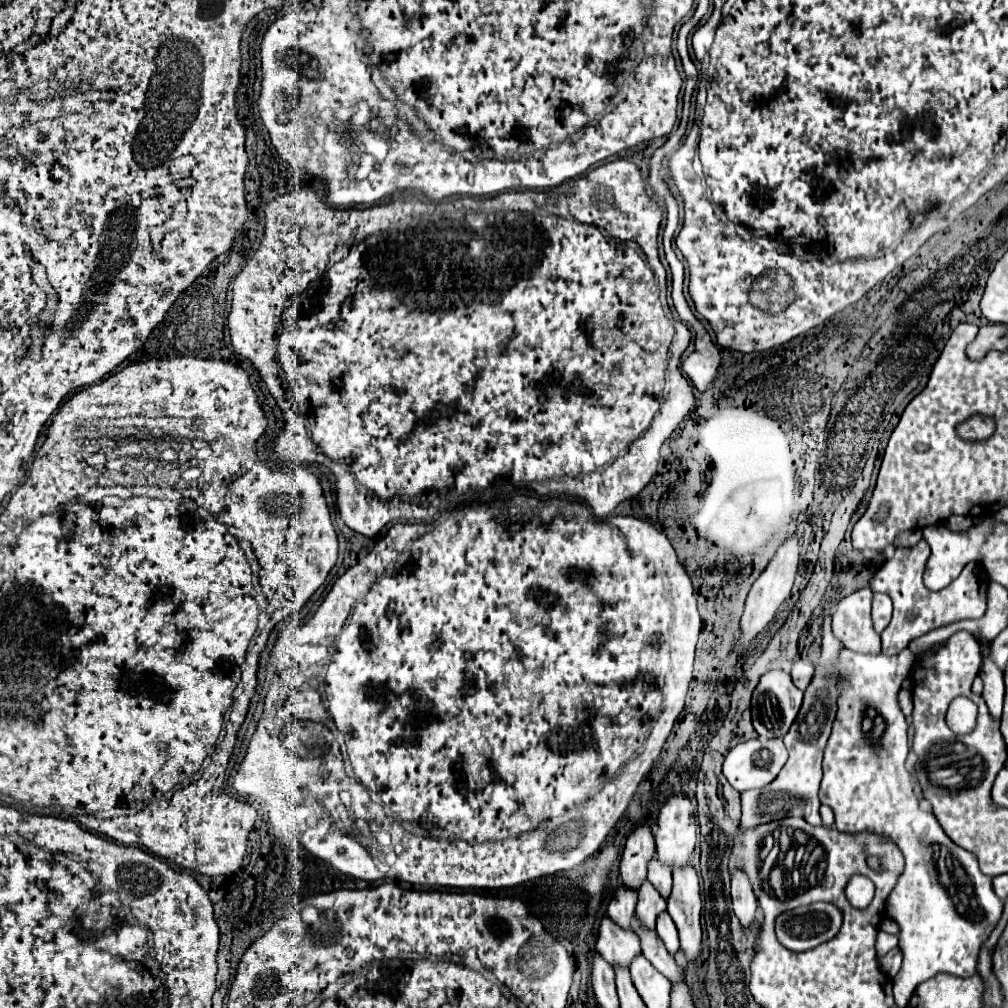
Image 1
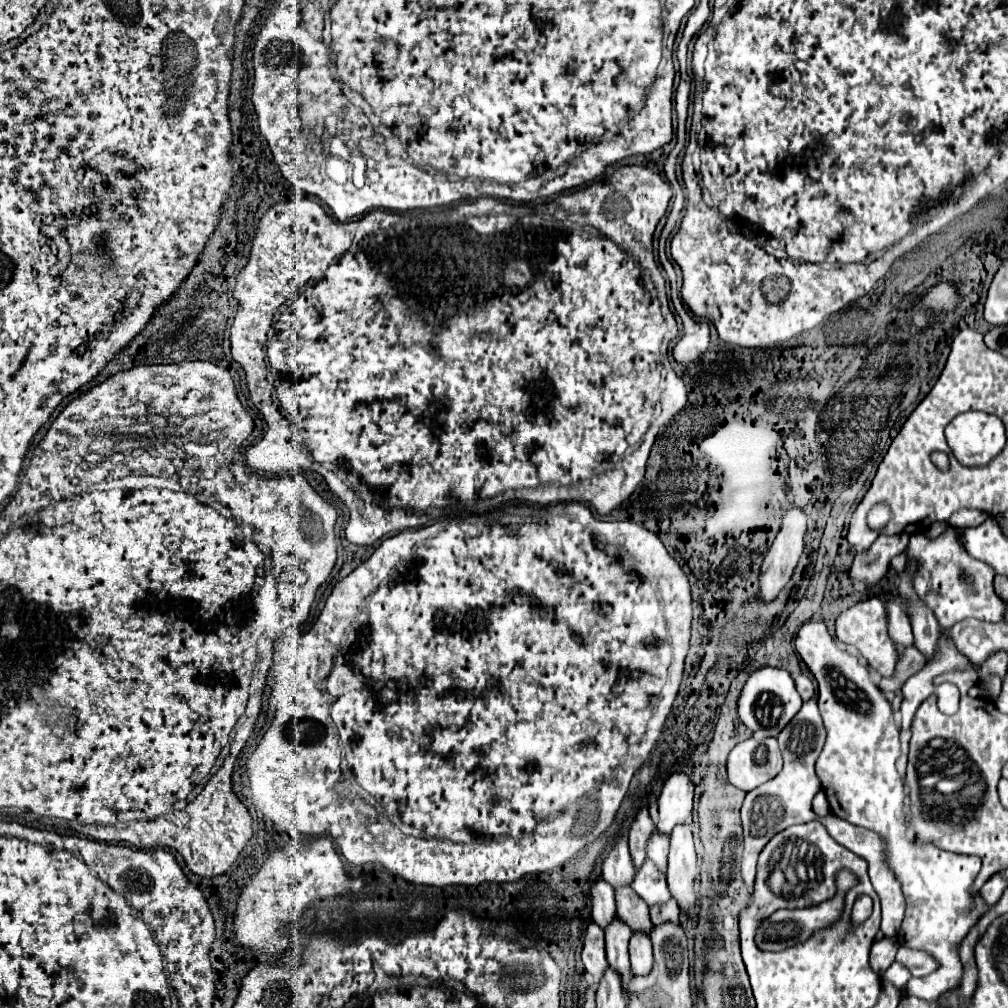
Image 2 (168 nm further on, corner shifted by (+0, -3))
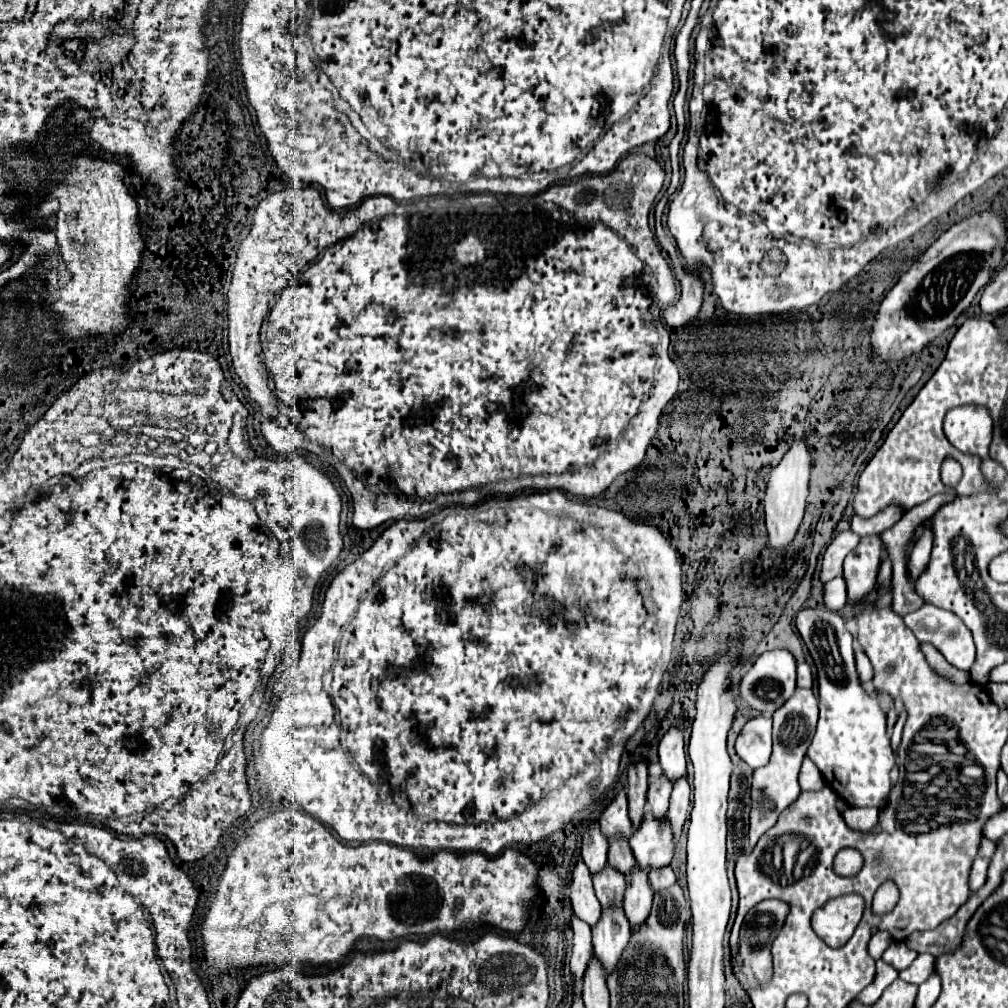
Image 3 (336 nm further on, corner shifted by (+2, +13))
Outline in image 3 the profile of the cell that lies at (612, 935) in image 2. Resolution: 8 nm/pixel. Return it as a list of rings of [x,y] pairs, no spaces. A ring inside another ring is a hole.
[[[606,868],[606,872],[600,872],[598,876],[592,876],[594,880],[594,892],[600,900],[602,908],[622,908],[624,906],[624,892],[626,892],[626,880],[620,872],[614,872],[614,868]]]

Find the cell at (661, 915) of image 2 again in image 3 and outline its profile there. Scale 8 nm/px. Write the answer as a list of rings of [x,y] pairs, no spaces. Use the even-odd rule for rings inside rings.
[[[666,866],[666,868],[658,870],[658,872],[650,872],[650,874],[648,874],[648,882],[650,882],[650,888],[652,888],[654,892],[660,892],[660,890],[664,890],[664,888],[674,886],[674,884],[676,884],[676,876],[674,876],[672,868]]]

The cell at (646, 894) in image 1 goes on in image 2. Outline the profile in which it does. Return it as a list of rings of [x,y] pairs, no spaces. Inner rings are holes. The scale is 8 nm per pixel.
[[[644,860],[644,864],[636,872],[630,886],[646,900],[648,906],[658,904],[658,902],[666,902],[670,898],[666,874],[656,872],[656,864],[652,864],[652,860]]]

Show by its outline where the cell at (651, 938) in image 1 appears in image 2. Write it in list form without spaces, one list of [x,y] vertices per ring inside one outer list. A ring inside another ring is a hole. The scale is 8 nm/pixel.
[[[616,888],[616,912],[632,928],[632,932],[652,932],[648,906],[632,888]]]

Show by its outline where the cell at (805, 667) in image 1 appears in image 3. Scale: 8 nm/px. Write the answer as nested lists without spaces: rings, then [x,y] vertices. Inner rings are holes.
[[[798,664],[798,688],[812,688],[814,678],[809,664]]]

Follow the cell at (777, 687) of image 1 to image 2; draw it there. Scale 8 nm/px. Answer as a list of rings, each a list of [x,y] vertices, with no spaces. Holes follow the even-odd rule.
[[[764,666],[752,672],[748,682],[744,684],[740,698],[738,698],[738,716],[754,734],[778,736],[778,732],[796,716],[796,712],[800,710],[800,704],[802,704],[802,698],[796,692],[790,672]]]

